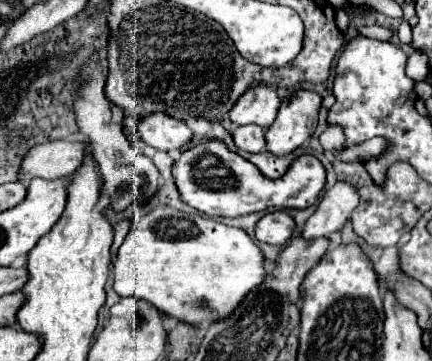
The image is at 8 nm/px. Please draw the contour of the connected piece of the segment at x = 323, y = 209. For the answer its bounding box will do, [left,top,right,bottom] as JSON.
[302,181,358,241]

